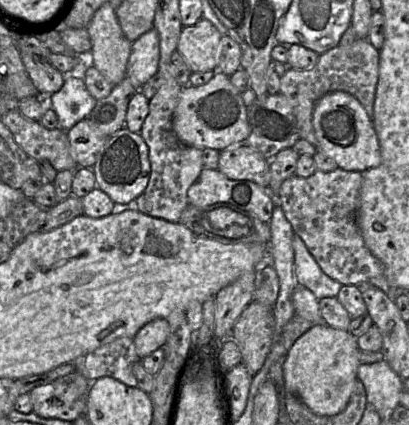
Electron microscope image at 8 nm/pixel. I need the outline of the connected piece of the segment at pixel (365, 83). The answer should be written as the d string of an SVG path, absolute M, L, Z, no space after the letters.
M357 38L348 46L337 45L322 53L312 69L290 68L280 77L279 93L283 94L293 107L301 139L307 140L317 148L318 141L312 125L314 106L322 96L333 91L344 91L352 94L372 119L379 78L379 59L379 51L368 39Z

